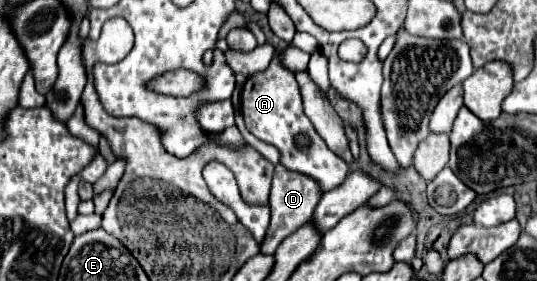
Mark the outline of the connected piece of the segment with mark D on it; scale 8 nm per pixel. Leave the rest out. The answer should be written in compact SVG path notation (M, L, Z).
M278 164L274 168L274 180L272 180L272 192L270 192L270 208L272 208L272 220L266 232L266 238L260 244L260 254L274 254L278 244L288 238L290 234L294 234L298 228L302 228L306 224L306 220L310 222L312 214L314 214L314 206L318 204L318 198L322 196L322 192L318 190L318 186L310 180L304 178L302 174L294 174L290 170L286 170L282 164Z

